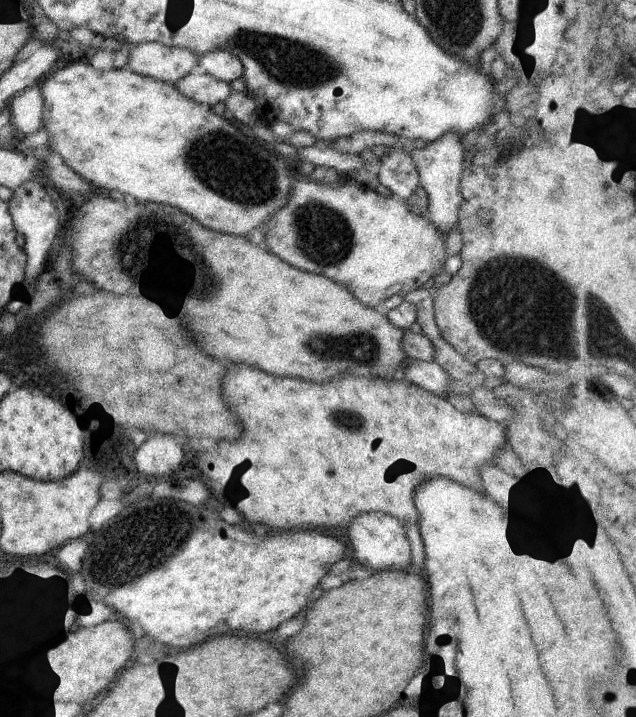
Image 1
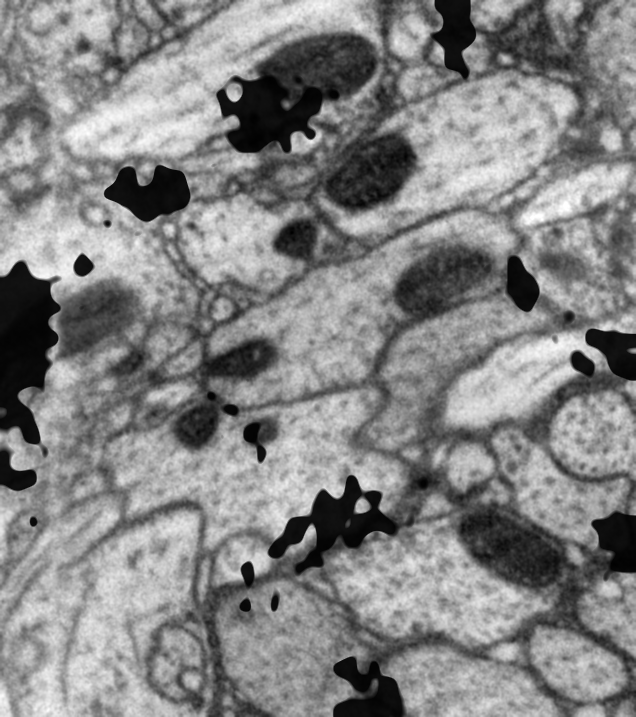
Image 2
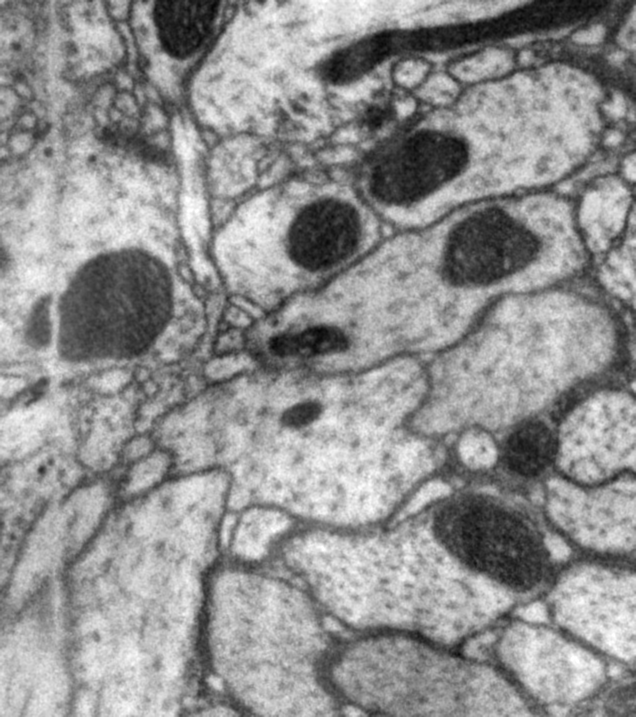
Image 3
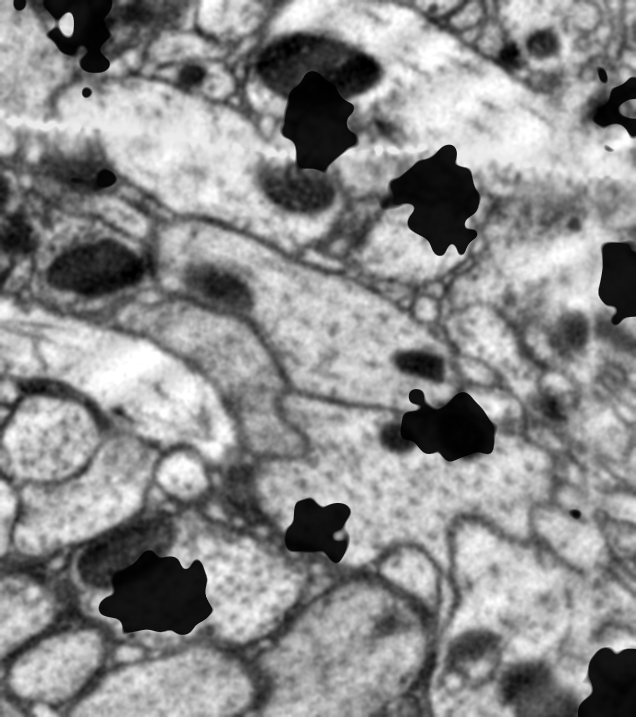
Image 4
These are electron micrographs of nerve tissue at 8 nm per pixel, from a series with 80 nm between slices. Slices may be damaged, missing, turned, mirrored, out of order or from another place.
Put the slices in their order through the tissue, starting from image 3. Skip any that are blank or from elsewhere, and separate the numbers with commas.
3, 1, 2, 4

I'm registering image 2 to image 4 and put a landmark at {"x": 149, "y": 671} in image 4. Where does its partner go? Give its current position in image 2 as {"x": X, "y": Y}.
{"x": 496, "y": 670}

